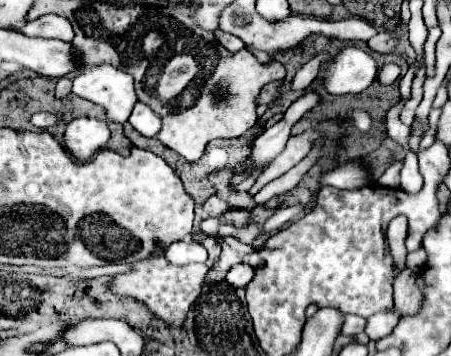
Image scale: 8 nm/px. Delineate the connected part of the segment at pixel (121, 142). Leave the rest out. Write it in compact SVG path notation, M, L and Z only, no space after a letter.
M116 129L116 131L112 133L112 141L110 141L108 147L112 147L112 151L116 151L116 153L120 153L120 155L130 155L132 143L130 143L130 139L128 139L124 133L120 133L120 131Z

